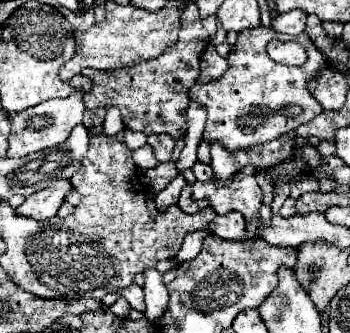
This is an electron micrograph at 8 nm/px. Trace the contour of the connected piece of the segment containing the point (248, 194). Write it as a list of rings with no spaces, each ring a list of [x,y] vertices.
[[[254,176],[234,180],[226,186],[218,186],[216,182],[196,182],[192,186],[192,198],[208,200],[216,214],[226,214],[236,210],[246,218],[258,214],[262,206],[262,190],[256,184]]]

